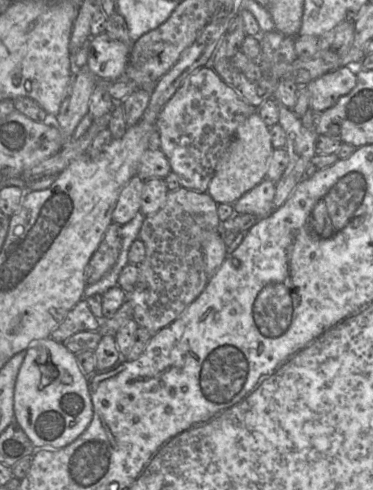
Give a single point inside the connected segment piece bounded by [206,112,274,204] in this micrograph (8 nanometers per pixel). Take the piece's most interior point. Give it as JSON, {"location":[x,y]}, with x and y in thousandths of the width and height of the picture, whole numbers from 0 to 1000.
{"location":[654,335]}

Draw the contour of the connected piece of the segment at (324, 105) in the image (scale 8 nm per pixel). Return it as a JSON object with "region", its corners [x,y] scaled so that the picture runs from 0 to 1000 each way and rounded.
{"region":[[[912,137],[828,167],[828,220],[847,231],[890,218],[909,200],[930,194],[957,169],[957,139]]]}

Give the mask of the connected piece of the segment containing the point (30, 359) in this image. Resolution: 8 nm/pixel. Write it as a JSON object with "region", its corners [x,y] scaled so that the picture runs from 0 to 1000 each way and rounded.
{"region":[[[131,688],[94,696],[75,708],[40,786],[38,853],[97,916],[172,914],[233,876],[249,853],[239,767],[214,753],[204,724],[180,712],[174,700],[158,700]]]}

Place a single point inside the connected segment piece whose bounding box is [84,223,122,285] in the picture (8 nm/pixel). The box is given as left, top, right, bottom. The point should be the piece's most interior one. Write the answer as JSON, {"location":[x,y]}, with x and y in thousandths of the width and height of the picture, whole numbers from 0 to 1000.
{"location":[276,529]}

